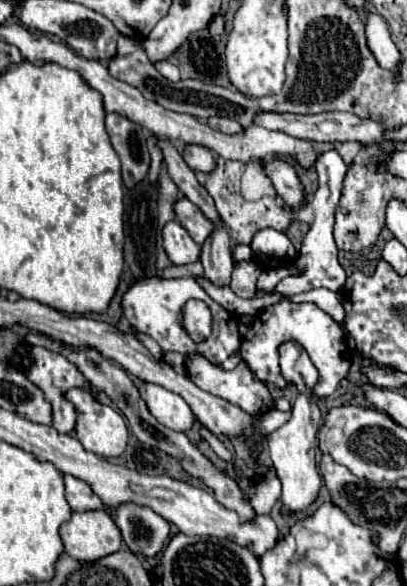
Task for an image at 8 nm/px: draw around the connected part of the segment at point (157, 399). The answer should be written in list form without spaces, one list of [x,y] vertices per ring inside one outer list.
[[[148,382],[140,384],[138,390],[146,400],[146,406],[152,412],[152,416],[166,428],[188,432],[194,426],[194,414],[182,396],[158,384],[148,384]]]

